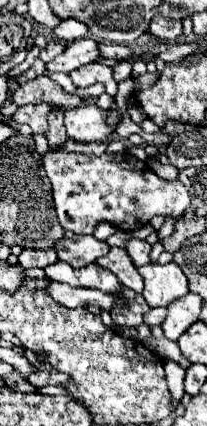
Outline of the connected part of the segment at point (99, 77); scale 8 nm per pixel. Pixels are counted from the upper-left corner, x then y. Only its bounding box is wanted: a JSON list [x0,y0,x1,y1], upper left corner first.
[69,62,117,96]

